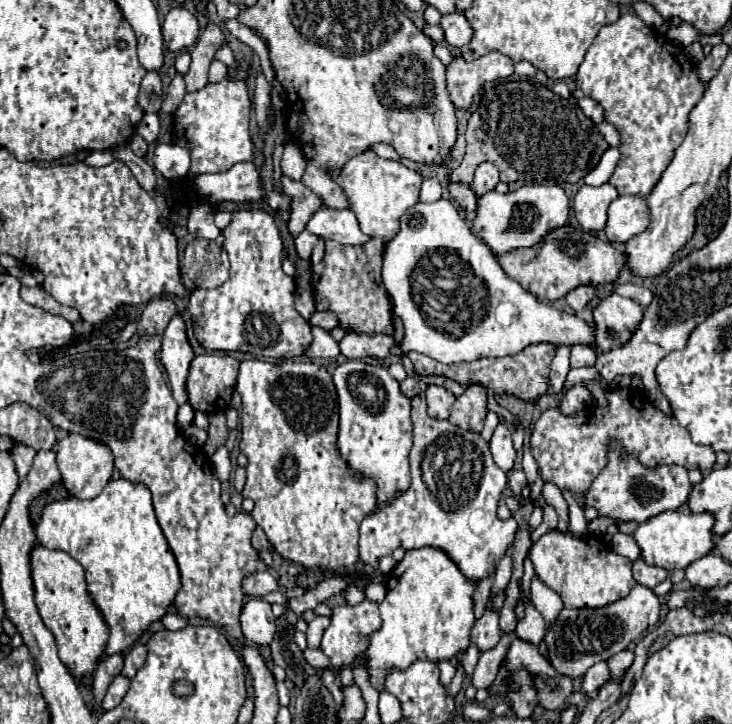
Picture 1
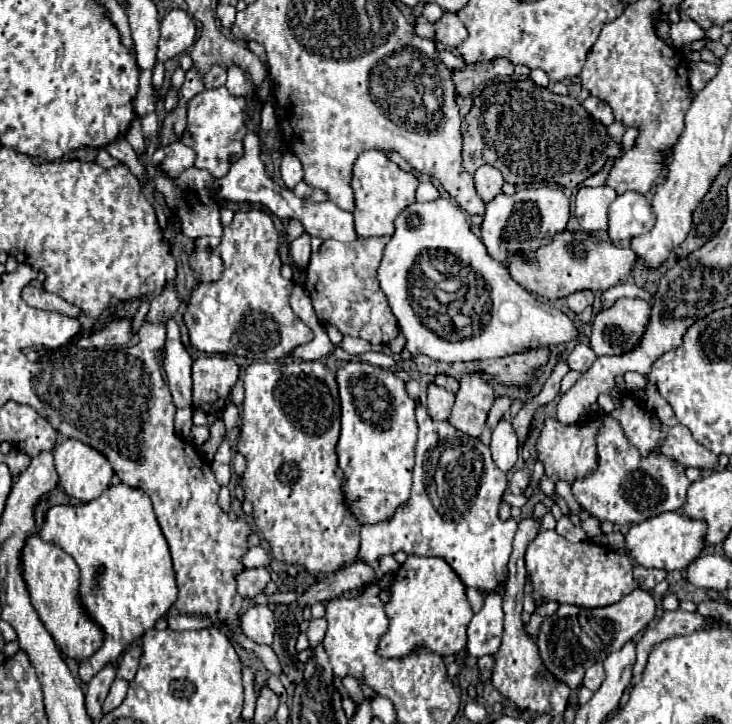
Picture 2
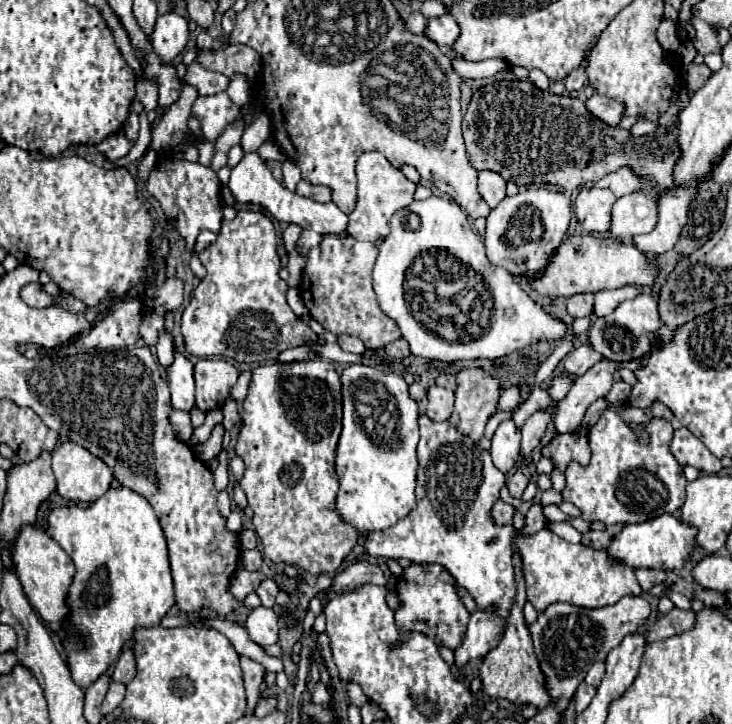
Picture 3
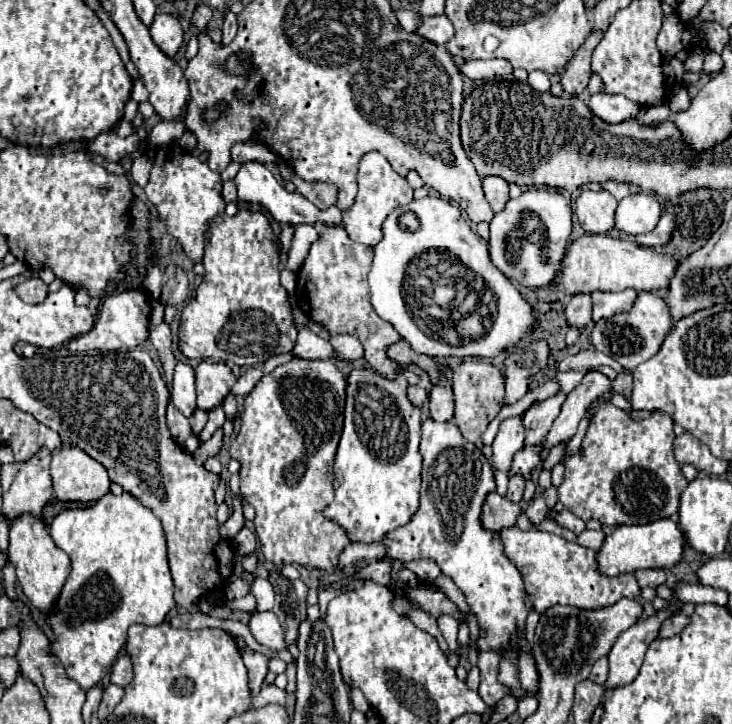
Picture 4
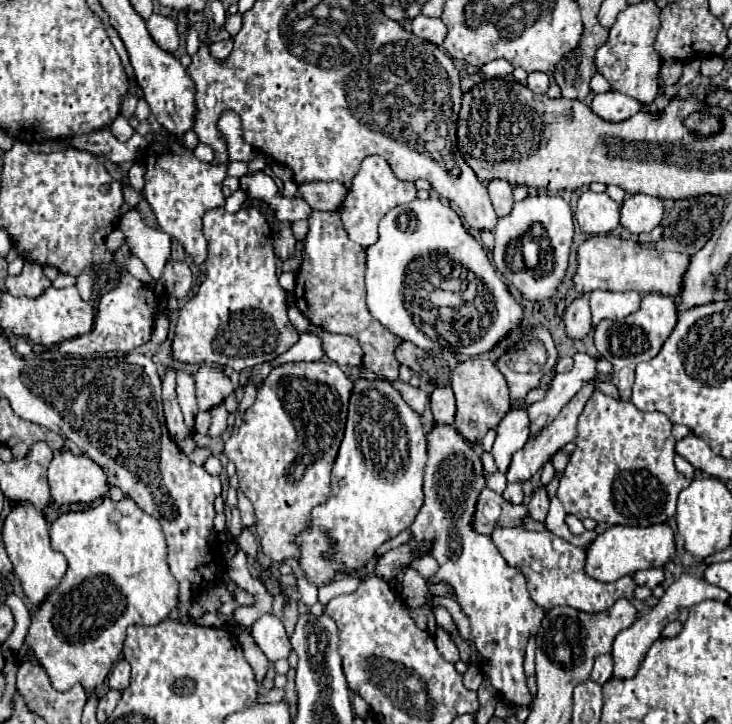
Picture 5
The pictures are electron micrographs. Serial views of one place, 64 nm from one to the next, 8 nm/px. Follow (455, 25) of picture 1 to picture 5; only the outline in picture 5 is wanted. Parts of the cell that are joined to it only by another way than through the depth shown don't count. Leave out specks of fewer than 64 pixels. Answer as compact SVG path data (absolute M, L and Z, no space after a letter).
M416 16L416 20L412 20L410 24L412 34L416 34L422 40L428 40L436 46L440 46L444 42L444 36L448 32L448 28L444 26L444 22L440 18L428 18L428 16Z

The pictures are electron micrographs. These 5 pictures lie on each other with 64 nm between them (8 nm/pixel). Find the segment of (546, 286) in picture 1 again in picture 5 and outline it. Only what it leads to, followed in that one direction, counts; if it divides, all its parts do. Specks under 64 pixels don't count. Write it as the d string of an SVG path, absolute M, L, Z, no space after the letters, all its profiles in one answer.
M612 234L594 236L580 244L578 248L578 270L574 276L574 286L580 292L594 290L614 290L626 292L636 290L640 294L668 294L678 296L684 284L684 274L688 270L690 256L676 252L658 252L654 248L646 248L634 240L624 240Z

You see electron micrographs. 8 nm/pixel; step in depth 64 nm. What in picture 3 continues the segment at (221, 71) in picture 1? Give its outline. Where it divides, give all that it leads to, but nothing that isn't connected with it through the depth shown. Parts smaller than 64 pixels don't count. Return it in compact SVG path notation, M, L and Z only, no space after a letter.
M192 62L188 66L188 72L184 76L184 82L198 90L198 96L214 96L218 92L224 92L230 84L230 80L224 74L206 70L200 62Z

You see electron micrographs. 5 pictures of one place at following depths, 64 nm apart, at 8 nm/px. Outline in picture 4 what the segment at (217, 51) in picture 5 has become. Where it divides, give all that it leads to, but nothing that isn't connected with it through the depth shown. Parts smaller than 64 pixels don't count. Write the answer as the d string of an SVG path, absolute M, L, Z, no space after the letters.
M228 12L228 14L226 14L226 18L224 18L224 28L222 28L222 32L224 32L224 36L222 36L222 46L228 46L228 44L234 40L236 30L238 30L236 14Z

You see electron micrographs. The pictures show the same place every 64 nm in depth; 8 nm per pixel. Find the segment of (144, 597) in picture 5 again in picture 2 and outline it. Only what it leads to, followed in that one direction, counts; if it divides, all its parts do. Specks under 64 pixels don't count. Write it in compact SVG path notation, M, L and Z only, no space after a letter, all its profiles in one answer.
M126 484L110 486L100 498L80 504L80 506L52 506L46 512L44 526L40 530L40 536L56 546L60 546L66 554L74 558L74 562L80 568L80 588L78 588L78 600L82 608L86 610L88 618L96 622L104 634L102 646L84 660L78 660L78 678L82 682L90 682L104 666L118 662L122 652L128 644L138 640L146 630L152 630L156 620L162 618L170 606L176 602L176 580L172 570L172 558L169 547L160 530L160 524L154 516L150 498L138 490L130 488Z

